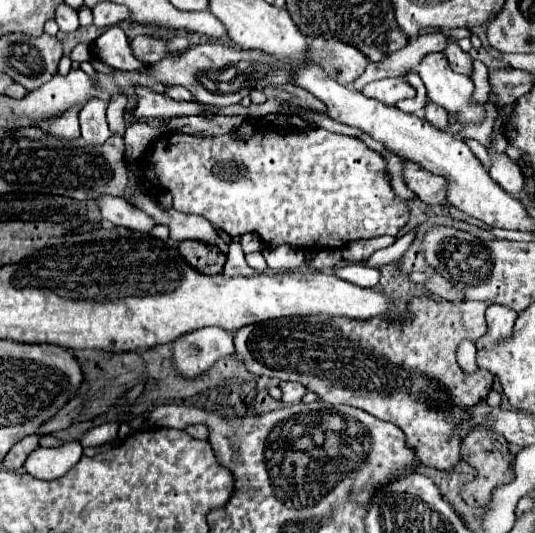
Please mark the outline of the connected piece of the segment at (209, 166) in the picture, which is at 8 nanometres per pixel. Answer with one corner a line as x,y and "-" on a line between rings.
313,128
313,130
291,130
289,134
281,134
277,130
257,130
253,132
253,136
249,138
241,138
237,132
229,132
223,136
211,136
211,138
203,138
203,136
193,136
193,134
181,134
181,132
169,132
163,138
159,138
155,142
155,146
147,152
145,156
145,164
151,172
155,172
157,184
163,190
169,190
173,196
173,208
177,212
183,214
197,214
203,216
205,220
209,220
215,228
227,232
231,238
243,236
247,232
255,232
259,234
259,238
275,248
275,246
293,246
293,248
317,248
317,250
337,250
341,246
345,246
347,242
353,240
361,240
361,238
375,238
375,236
397,236
397,232
407,224
409,220
409,208
405,204
405,200
401,200
399,196
393,194
391,186
389,186
389,176
387,176
387,168
385,168
385,160
381,158
381,154
369,150
359,138
351,138
351,136
343,136
343,134
335,134
329,132
325,128

